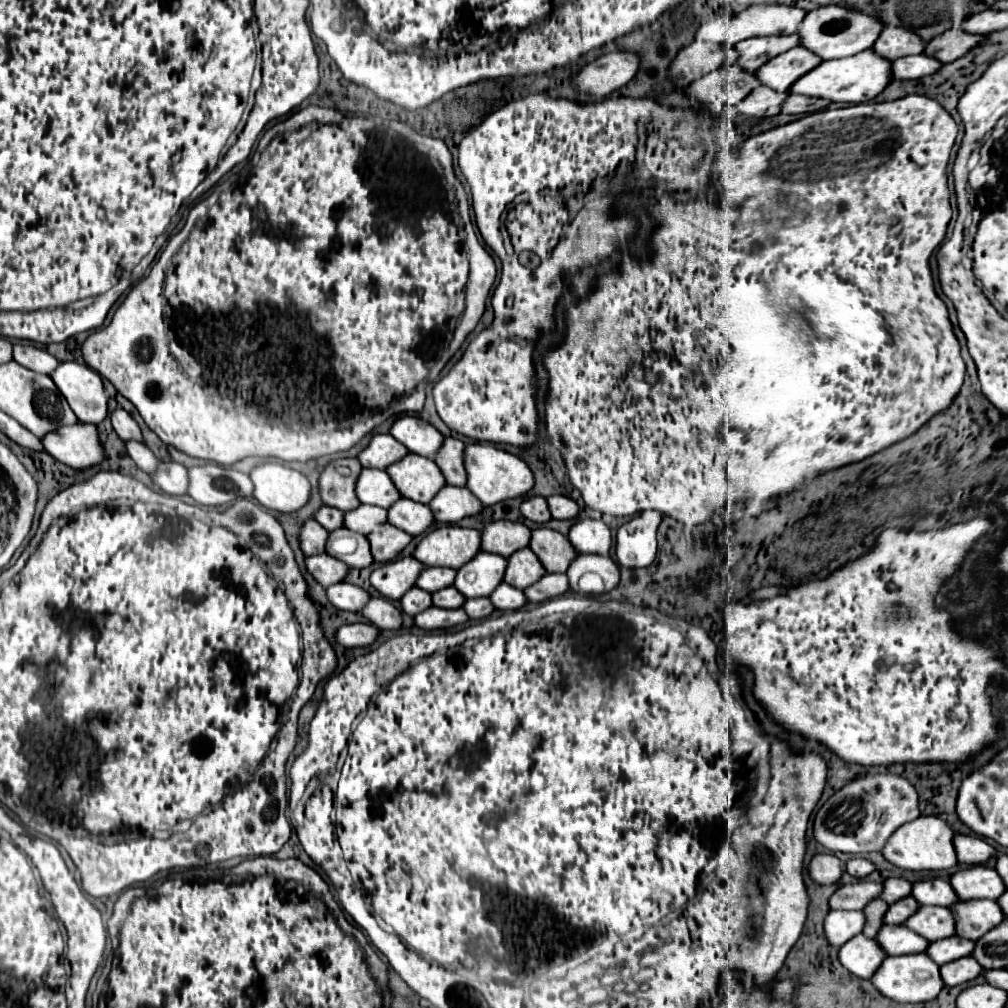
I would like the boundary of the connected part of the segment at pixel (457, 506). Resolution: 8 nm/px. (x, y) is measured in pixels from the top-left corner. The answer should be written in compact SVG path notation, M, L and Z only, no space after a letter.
M446 485L430 503L436 521L440 523L458 523L464 517L478 515L484 505L478 503L478 499L466 489L466 487L452 487Z

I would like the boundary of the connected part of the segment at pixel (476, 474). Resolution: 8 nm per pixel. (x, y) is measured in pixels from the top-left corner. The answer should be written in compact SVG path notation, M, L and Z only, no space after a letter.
M468 443L466 455L464 455L466 471L468 471L468 489L484 503L494 505L506 499L522 497L534 487L534 475L530 467L518 459L512 453L506 453L504 449L496 447L494 443Z

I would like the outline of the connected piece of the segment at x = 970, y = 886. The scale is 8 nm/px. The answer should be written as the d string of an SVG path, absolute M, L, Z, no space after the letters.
M974 865L970 869L956 871L950 883L962 901L970 899L996 901L1006 891L1006 885L1002 877L996 873L996 869L988 869L984 865Z

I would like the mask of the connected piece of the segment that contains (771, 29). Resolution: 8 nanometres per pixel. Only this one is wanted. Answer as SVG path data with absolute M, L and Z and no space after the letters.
M752 5L748 9L744 9L742 13L726 19L726 17L718 17L714 21L704 23L698 33L696 39L702 41L714 41L714 43L730 43L736 45L738 41L750 39L750 37L770 37L770 35L790 35L796 33L800 23L804 21L806 11L800 7L790 7L790 5Z

